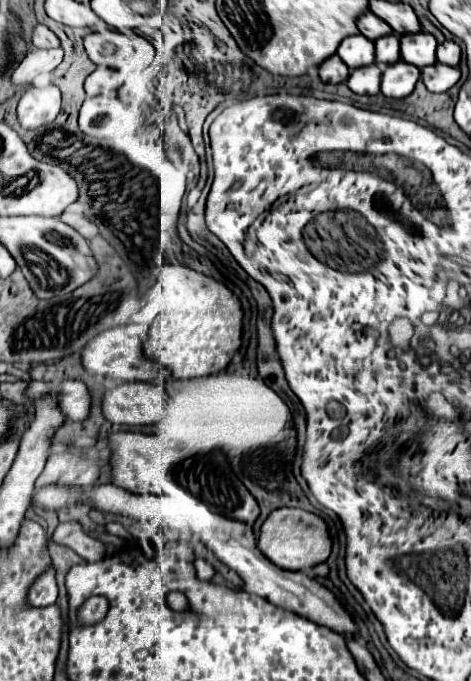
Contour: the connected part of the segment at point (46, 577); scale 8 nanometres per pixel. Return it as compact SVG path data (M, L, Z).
M50 567L40 575L40 579L36 579L30 585L26 601L32 607L48 607L56 601L56 597L58 597L58 587L56 587L56 579L54 579L54 567Z

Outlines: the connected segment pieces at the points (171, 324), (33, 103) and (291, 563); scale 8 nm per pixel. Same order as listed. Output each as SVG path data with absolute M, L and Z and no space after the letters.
M162 265L160 283L164 287L164 311L154 319L144 339L144 355L172 369L174 379L222 371L232 353L242 347L244 311L240 299L224 283L186 265Z
M28 85L18 101L18 121L22 129L40 129L60 113L60 89L48 85Z
M282 507L268 515L264 521L260 535L258 535L260 551L278 567L288 571L304 571L318 563L324 563L332 553L332 539L328 533L328 525L322 517L304 511L304 509L290 509Z

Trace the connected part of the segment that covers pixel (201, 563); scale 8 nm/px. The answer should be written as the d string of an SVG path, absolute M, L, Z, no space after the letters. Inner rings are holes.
M196 557L196 561L194 561L194 565L196 565L196 575L200 577L200 579L204 579L204 581L210 581L212 577L214 577L214 567L210 565L210 563L206 563L202 557Z

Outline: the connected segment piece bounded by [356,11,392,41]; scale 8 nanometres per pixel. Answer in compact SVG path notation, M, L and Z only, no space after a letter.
M366 11L358 21L358 29L364 37L368 37L370 41L376 41L380 39L382 35L390 35L390 25L388 23L382 23L382 19L378 19L372 11Z

